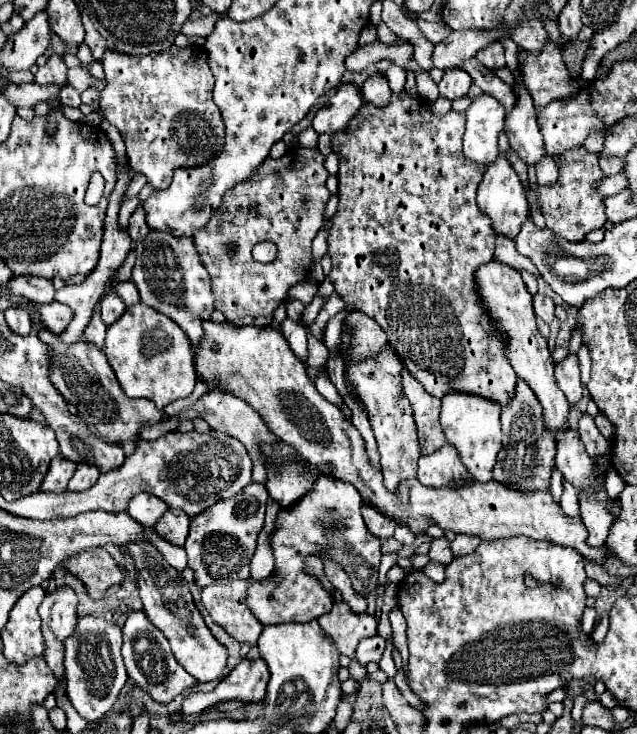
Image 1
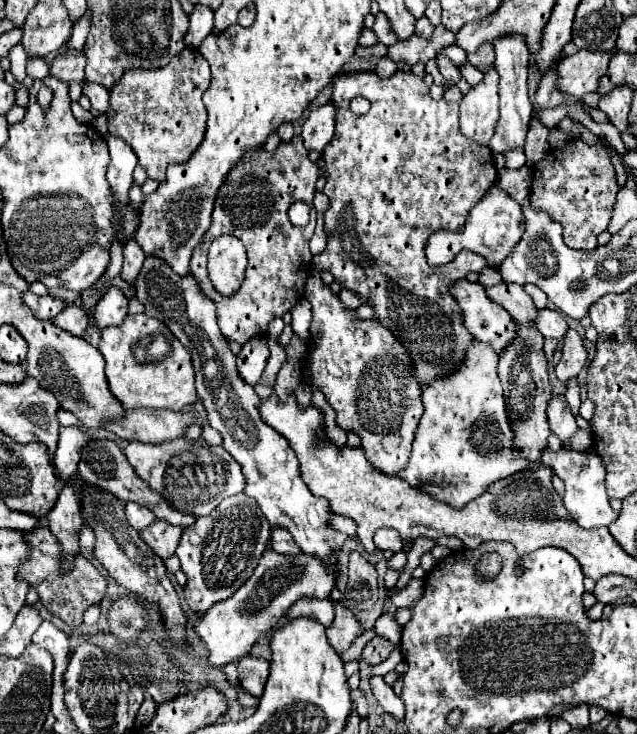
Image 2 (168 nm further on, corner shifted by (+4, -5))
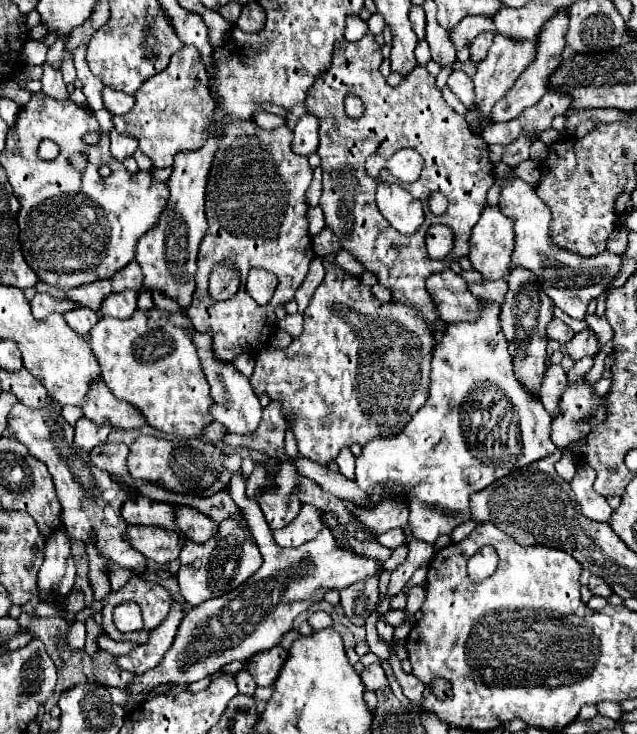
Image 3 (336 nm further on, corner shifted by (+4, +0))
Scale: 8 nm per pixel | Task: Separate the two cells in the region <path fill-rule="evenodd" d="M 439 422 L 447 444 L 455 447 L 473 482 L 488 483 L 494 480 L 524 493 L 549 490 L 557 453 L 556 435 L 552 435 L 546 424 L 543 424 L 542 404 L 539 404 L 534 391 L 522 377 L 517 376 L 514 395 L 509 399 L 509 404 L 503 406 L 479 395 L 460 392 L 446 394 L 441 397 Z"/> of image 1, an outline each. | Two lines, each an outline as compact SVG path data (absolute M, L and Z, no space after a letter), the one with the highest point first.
M517 376L517 385L509 404L501 406L501 428L502 448L497 455L493 480L524 493L549 490L557 453L556 435L552 435L543 424L542 404L520 376Z
M452 392L441 397L439 416L441 429L447 444L455 447L460 461L477 483L493 480L497 455L502 448L501 406L496 401L486 400L479 395Z

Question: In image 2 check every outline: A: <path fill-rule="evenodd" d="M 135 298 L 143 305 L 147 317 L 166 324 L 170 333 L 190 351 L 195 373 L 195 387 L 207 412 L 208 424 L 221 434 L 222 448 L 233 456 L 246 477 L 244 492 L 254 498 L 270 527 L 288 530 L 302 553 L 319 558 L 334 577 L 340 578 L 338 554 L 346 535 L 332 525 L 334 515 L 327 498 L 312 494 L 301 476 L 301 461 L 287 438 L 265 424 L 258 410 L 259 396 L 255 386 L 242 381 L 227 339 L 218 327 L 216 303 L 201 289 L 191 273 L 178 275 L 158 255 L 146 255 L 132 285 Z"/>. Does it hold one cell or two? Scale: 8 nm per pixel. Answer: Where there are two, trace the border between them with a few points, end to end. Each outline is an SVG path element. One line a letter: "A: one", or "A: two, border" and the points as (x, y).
A: one

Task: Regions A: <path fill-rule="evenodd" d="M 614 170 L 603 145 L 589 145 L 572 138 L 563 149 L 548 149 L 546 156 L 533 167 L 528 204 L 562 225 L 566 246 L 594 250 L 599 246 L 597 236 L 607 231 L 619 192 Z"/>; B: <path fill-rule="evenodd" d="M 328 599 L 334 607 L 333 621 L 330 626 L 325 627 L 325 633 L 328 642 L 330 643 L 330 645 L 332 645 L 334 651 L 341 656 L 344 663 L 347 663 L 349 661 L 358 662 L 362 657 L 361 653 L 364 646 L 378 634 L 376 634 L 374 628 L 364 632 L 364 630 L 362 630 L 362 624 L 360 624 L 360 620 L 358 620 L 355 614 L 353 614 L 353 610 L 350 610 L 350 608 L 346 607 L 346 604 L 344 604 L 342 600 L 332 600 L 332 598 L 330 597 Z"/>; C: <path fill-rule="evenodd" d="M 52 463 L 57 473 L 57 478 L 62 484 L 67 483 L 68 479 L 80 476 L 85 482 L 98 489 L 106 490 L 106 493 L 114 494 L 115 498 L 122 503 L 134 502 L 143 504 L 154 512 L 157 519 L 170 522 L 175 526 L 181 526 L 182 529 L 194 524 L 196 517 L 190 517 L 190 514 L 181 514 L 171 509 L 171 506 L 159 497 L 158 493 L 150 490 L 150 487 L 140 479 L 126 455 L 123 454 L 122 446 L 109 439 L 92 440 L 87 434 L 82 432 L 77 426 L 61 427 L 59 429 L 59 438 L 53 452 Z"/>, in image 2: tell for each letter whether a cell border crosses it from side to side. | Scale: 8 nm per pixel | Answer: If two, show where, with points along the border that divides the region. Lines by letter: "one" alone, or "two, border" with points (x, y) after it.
A: one
B: two, border (364, 632), (347, 649), (339, 654)
C: two, border (91, 440), (78, 451), (77, 473)

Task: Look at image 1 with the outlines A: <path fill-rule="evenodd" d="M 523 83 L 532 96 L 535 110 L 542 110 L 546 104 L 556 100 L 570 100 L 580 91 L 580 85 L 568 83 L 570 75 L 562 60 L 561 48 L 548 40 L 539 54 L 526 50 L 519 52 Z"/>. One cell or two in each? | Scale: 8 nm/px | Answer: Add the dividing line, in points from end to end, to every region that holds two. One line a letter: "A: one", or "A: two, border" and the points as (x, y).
A: one

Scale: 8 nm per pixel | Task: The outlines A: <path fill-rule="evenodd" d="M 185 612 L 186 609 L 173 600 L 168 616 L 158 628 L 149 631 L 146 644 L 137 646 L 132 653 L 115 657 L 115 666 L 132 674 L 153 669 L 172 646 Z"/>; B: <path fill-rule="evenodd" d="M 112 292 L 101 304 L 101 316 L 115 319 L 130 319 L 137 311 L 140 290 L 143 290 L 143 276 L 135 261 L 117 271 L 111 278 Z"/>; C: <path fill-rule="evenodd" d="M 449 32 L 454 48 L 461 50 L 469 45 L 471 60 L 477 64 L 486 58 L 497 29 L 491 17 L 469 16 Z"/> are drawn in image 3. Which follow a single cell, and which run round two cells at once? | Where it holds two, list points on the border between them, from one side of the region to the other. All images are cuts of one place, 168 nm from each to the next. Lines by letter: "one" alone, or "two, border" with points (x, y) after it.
A: one
B: two, border (138, 292), (133, 288), (127, 288), (111, 293)
C: two, border (494, 33), (488, 31), (479, 33), (470, 44)

